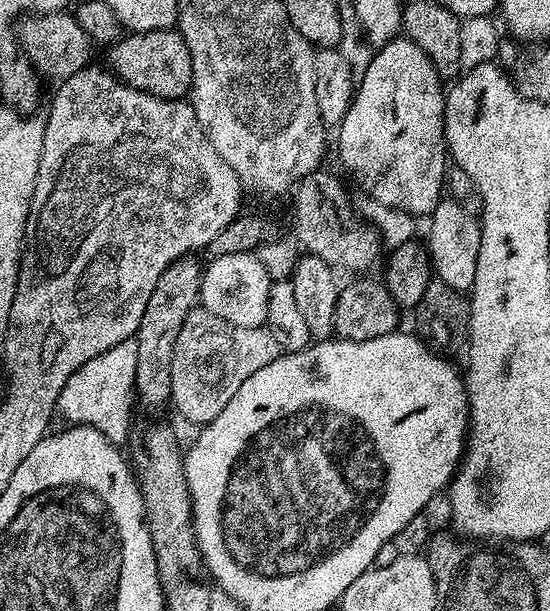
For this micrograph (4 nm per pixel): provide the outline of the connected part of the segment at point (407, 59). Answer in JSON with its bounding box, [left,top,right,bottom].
[338,37,449,217]

